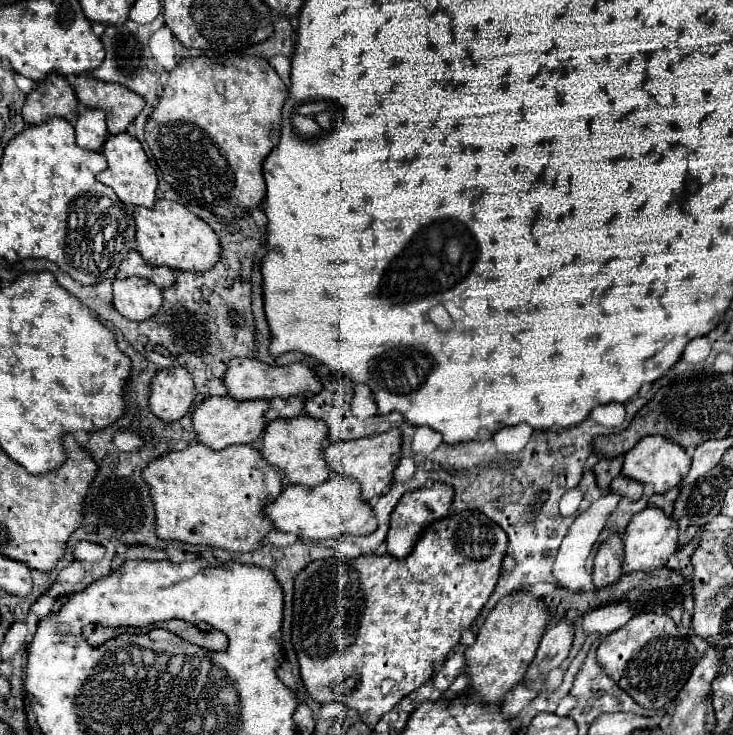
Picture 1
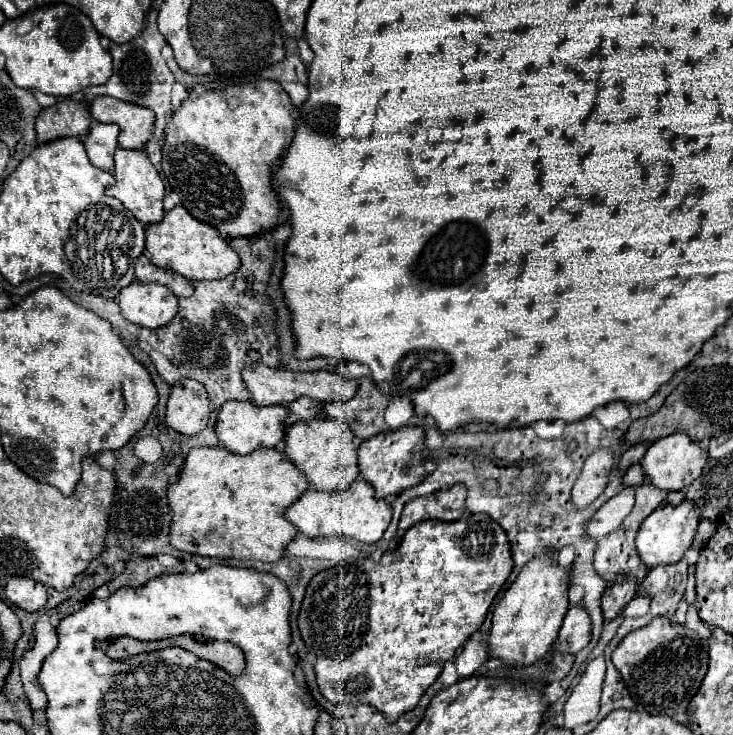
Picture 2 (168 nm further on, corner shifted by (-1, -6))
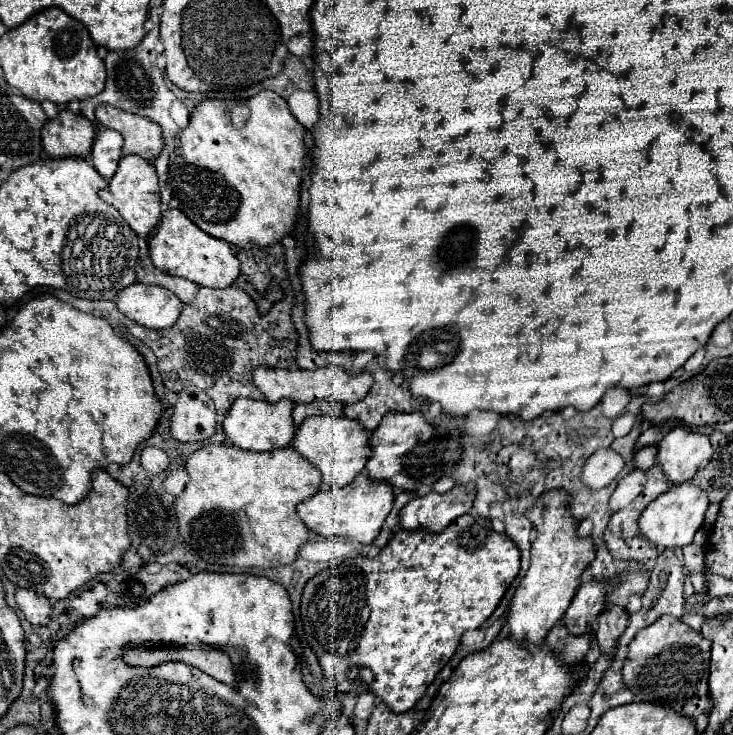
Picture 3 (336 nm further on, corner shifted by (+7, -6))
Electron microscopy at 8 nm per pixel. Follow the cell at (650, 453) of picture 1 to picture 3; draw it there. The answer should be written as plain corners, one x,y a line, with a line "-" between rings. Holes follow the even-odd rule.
674,426
658,444
658,462
672,484
692,480
712,460
714,448
706,434

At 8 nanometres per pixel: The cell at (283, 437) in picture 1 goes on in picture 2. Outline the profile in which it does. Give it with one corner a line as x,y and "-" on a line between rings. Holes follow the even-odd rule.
314,418
308,422
296,422
286,428
284,436
284,454
286,458
300,468
308,478
308,484
316,490
346,490
358,476
356,464
358,440
354,438
348,424
334,418

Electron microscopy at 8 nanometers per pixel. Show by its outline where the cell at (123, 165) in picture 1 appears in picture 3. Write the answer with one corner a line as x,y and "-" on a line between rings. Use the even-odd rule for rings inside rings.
124,156
120,160
118,170
116,170
114,178
110,180
108,190
102,190
100,198
104,202
108,202
110,206
114,206
140,238
148,238
160,220
158,176
156,176
154,166
148,164
146,160
140,160
140,156

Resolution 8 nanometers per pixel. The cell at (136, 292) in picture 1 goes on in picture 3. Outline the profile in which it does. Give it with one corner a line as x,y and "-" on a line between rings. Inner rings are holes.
140,282
120,292
116,304
124,316
154,330
166,330
174,326
182,312
182,302
176,294
164,290
162,286

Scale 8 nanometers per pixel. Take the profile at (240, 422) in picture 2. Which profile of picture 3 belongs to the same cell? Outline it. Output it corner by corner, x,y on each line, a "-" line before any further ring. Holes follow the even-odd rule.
238,398
228,416
224,418
224,434
228,440
234,442
234,446
242,450
256,450
256,452
266,452
266,450
278,450
284,446
290,446
294,436
296,436
296,426
292,422
292,410
294,402
292,400
280,400
280,402
266,402
266,400
252,400
252,398

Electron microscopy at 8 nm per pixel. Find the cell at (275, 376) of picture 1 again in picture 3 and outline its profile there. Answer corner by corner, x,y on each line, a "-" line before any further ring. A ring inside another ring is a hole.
260,366
254,370
254,384
264,392
268,402
278,402
282,398
294,400
294,402
316,402
316,400
334,400
342,404
358,402
366,398
366,394
372,388
372,374
370,372
358,372
348,374
340,366
324,366
318,370
300,370
300,368
270,368

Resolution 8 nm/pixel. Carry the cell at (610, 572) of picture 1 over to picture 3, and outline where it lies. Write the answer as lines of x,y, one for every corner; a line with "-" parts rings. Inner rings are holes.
612,606
610,610
604,610
598,618
598,628
596,628
596,638
600,644
600,650
604,654
614,654
620,636
624,634
628,626
628,614
620,606

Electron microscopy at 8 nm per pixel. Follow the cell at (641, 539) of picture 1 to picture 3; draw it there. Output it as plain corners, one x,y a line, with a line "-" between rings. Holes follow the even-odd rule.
692,482
672,486
668,492
664,492
662,496
658,496
646,506
646,510
640,516
640,530
656,546
662,546
662,548
686,546
692,542
694,534
704,524
704,514
708,504
710,504
708,494
702,488
694,486

